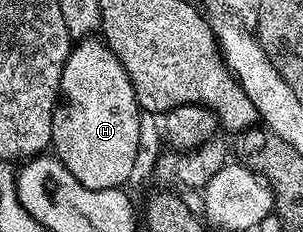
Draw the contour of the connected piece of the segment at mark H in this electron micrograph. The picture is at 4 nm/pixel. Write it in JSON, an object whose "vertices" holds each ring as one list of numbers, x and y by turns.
{"vertices":[[96,36,78,40,65,60,61,75,61,92,57,106,53,108,52,152,83,183,92,189,120,189,137,165,137,152,141,149,141,117,143,110,137,104,137,96,131,87,123,63,112,53,104,40]]}

